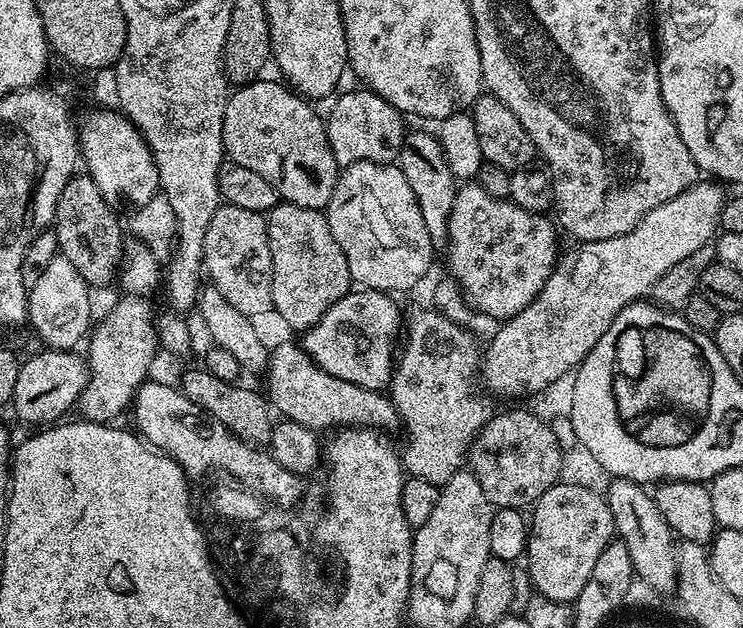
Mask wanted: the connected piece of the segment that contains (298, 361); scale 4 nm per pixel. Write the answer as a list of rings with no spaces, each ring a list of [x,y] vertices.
[[[282,342],[271,349],[264,371],[266,398],[280,416],[298,422],[307,428],[368,427],[389,430],[399,425],[399,416],[391,399],[381,391],[372,391],[356,383],[345,382],[327,374],[309,357],[303,345]]]

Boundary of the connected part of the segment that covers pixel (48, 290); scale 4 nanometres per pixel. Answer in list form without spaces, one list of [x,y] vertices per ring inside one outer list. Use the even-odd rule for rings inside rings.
[[[56,255],[54,262],[46,266],[42,278],[38,278],[38,282],[34,282],[34,286],[28,289],[28,324],[40,335],[40,340],[44,343],[41,345],[52,350],[72,350],[77,347],[75,344],[80,339],[81,343],[89,335],[94,324],[94,316],[92,320],[92,300],[88,297],[88,292],[90,293],[90,286],[82,278],[82,274],[74,270],[74,265],[66,257]]]

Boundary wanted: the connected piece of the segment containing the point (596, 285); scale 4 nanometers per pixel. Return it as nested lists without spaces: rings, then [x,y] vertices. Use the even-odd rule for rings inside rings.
[[[697,182],[689,186],[678,198],[670,198],[670,202],[662,202],[662,206],[654,206],[646,218],[634,226],[626,234],[609,240],[584,242],[579,245],[577,252],[568,257],[557,259],[556,268],[546,278],[538,298],[526,306],[518,314],[503,321],[500,329],[492,340],[487,341],[482,352],[482,384],[493,397],[499,396],[528,396],[531,392],[540,392],[551,386],[555,380],[564,375],[575,373],[580,364],[598,346],[598,338],[610,330],[610,322],[628,304],[647,297],[652,291],[654,282],[670,270],[682,258],[694,254],[702,246],[712,244],[720,227],[720,215],[726,199],[721,185],[716,182],[703,184]]]

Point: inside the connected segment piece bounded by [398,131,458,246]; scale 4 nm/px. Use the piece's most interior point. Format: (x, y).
(421, 158)

